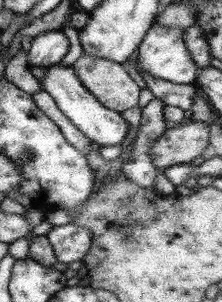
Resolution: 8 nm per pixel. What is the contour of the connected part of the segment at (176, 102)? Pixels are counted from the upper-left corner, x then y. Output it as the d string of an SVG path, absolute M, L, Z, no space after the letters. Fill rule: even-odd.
M141 71L141 77L146 83L146 88L151 91L152 96L156 97L163 105L173 105L187 111L193 105L196 96L197 87L193 84L179 85L155 79L147 75L145 71Z

